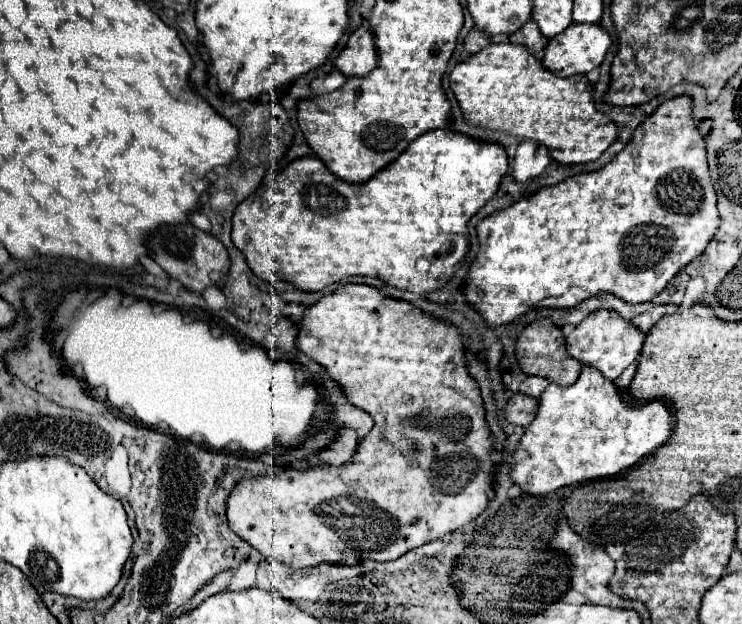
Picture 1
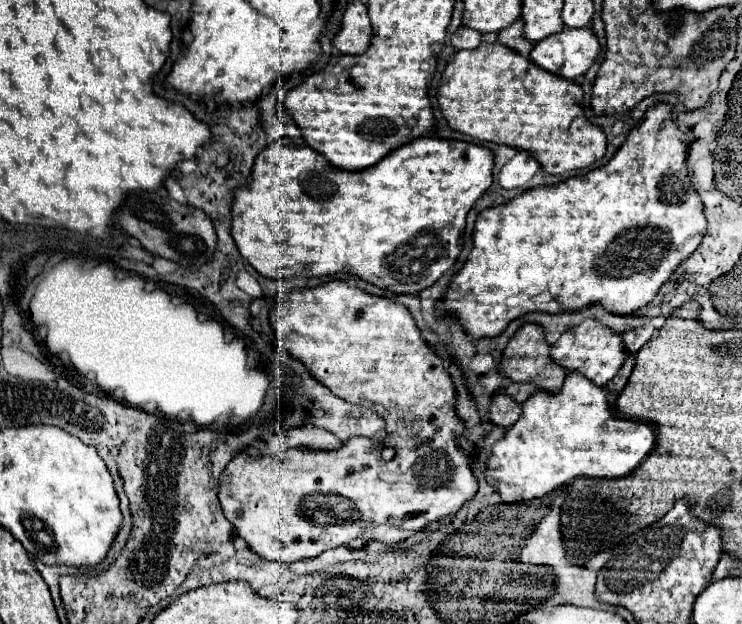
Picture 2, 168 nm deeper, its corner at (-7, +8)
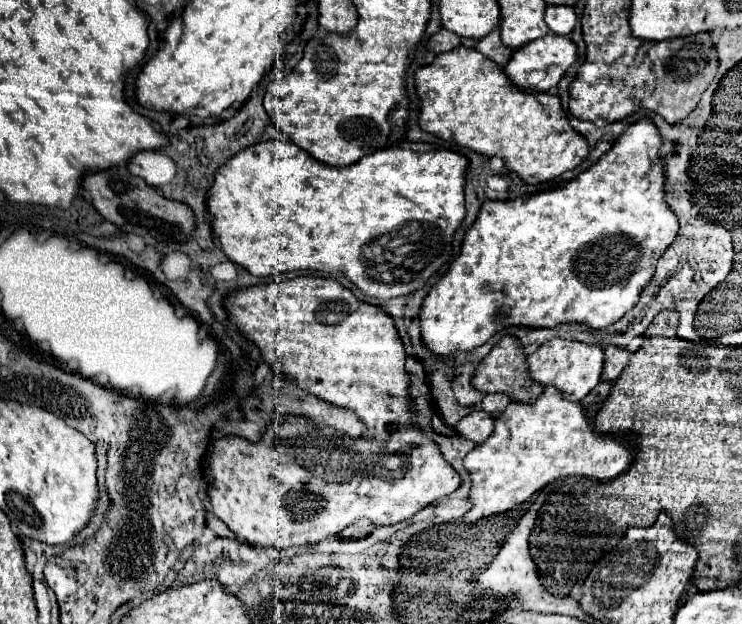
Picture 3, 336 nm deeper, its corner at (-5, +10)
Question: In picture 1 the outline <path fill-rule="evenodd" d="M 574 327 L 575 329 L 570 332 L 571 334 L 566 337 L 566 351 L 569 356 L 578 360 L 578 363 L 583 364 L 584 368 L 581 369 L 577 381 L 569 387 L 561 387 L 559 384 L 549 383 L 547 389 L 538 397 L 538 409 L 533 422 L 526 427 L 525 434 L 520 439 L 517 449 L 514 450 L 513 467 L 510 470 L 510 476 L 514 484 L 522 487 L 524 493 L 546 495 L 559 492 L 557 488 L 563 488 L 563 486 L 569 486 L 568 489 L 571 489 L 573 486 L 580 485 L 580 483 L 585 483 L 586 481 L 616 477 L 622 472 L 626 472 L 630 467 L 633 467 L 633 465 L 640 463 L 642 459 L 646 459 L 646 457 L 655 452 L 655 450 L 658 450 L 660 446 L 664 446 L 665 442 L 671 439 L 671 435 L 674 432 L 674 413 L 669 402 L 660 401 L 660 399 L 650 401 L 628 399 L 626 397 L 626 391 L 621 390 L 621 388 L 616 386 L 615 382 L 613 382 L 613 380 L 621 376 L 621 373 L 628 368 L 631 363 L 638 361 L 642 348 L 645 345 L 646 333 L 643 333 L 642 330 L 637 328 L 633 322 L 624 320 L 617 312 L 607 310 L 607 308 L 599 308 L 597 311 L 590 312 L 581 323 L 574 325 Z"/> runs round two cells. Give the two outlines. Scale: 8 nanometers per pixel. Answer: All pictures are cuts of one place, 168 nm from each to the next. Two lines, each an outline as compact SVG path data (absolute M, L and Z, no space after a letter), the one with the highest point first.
M607 308L590 312L574 327L575 329L566 337L567 354L578 360L578 363L597 368L602 376L609 380L619 378L631 363L638 361L645 345L646 333L637 328L633 322L624 320L617 312Z
M584 365L577 381L571 384L571 386L561 387L559 384L549 383L547 389L538 397L537 414L534 416L533 422L526 427L525 434L520 439L517 449L514 450L513 467L510 470L510 476L514 484L522 487L524 493L532 495L557 493L559 492L557 488L563 488L563 486L569 486L568 489L571 489L573 486L580 485L580 483L585 483L586 481L616 477L622 472L626 472L630 467L637 465L642 459L646 459L646 457L655 452L655 450L658 450L660 446L664 446L665 442L671 439L673 432L674 413L669 402L660 401L660 399L653 399L650 401L628 399L626 397L626 391L616 386L613 380L606 379L597 368L590 367L590 365Z

